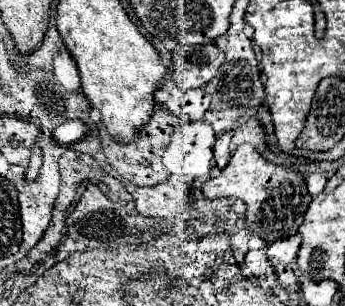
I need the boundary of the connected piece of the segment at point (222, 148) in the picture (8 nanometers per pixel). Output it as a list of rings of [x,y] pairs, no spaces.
[[[220,136],[218,140],[216,140],[216,146],[214,146],[214,158],[216,158],[216,164],[222,168],[222,166],[226,166],[226,162],[228,162],[228,158],[230,158],[230,152],[228,152],[228,142],[226,140],[222,140],[224,136]]]

